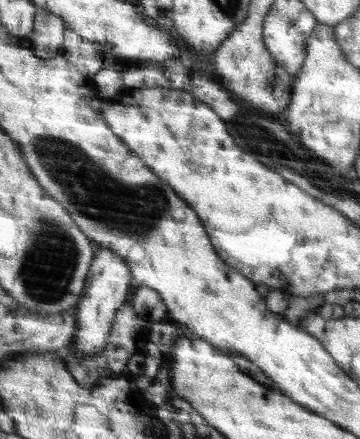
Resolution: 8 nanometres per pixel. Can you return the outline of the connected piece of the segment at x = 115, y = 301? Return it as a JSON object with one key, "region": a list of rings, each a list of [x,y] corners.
{"region":[[[98,249],[87,283],[87,292],[78,305],[81,311],[79,323],[82,326],[78,328],[75,344],[68,350],[77,350],[81,356],[95,356],[106,347],[108,337],[112,333],[116,312],[128,303],[134,281],[132,267],[124,259],[124,255],[116,254],[112,249]]]}

